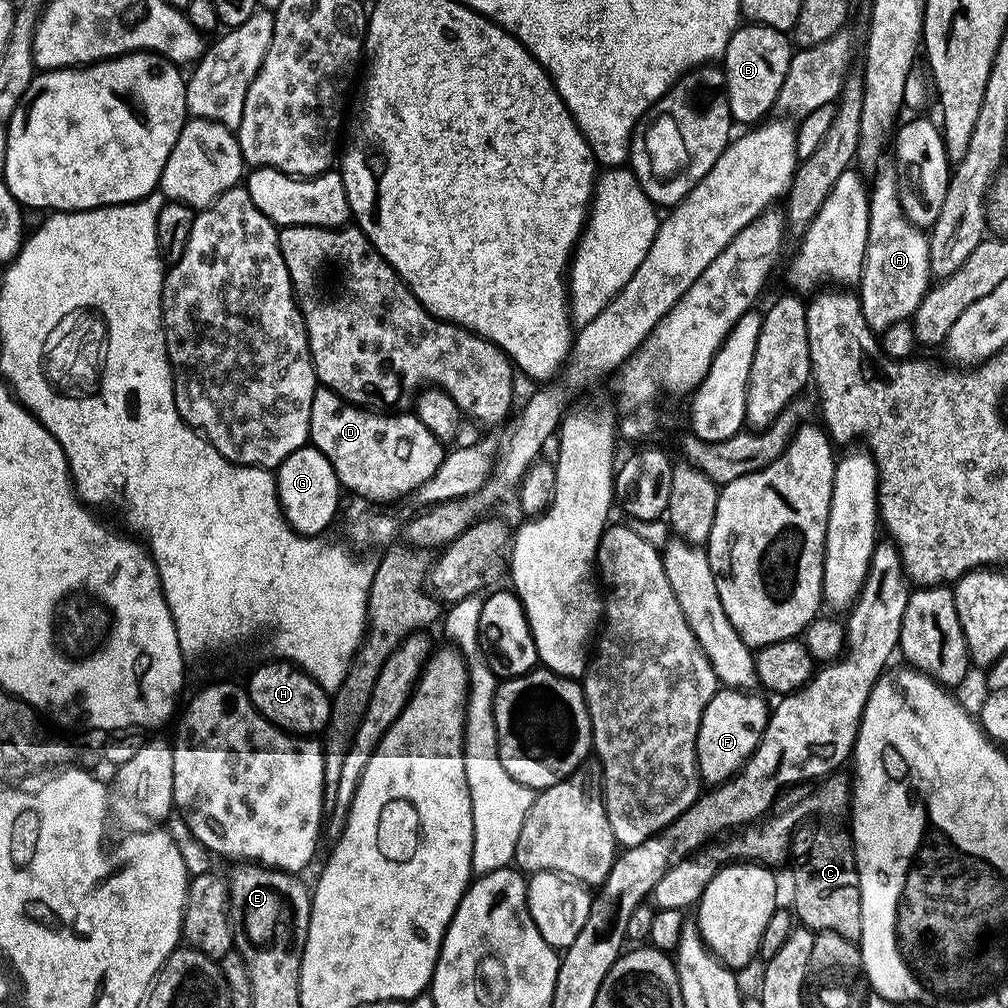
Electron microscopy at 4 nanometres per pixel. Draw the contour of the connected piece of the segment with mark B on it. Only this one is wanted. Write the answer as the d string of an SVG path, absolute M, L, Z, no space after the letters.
M755 22L737 27L722 57L724 91L728 94L730 114L737 125L759 125L769 115L767 112L775 109L782 82L786 82L790 70L793 51L789 37L781 29Z

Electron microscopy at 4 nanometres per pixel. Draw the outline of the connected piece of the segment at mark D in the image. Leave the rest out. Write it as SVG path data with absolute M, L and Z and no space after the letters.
M323 386L317 387L312 399L308 434L311 447L330 458L341 485L368 500L411 497L434 478L434 470L438 470L446 455L445 445L411 411L389 414L359 408Z

